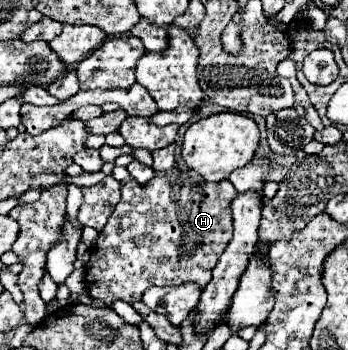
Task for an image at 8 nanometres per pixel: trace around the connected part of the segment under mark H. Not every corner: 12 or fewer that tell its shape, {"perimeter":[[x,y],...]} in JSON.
{"perimeter":[[179,167],[123,181],[85,283],[113,307],[203,289],[237,191]]}

